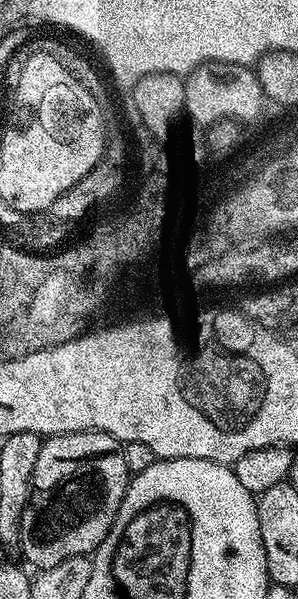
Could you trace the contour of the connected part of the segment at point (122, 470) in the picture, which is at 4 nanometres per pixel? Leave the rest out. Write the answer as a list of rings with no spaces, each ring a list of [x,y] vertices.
[[[67,432],[64,436],[47,437],[47,439],[41,443],[38,462],[34,462],[32,493],[28,499],[26,510],[20,519],[20,542],[18,548],[19,551],[24,551],[24,556],[33,564],[33,569],[39,570],[42,568],[49,568],[50,566],[58,566],[58,562],[66,562],[66,558],[88,556],[95,552],[97,546],[99,546],[99,544],[106,538],[106,534],[110,530],[110,526],[118,514],[118,506],[126,494],[129,479],[130,473],[126,466],[126,458],[122,451],[121,441],[116,440],[110,434],[106,434],[105,432]]]

